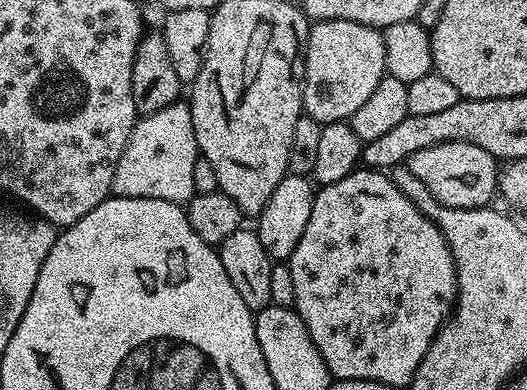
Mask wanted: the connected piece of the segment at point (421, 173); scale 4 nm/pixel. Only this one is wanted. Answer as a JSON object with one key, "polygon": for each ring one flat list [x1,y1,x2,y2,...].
{"polygon":[[442,142,433,144,433,148,421,148,413,152,405,163,409,172,413,172,441,200,441,204,449,204,449,208,481,208,491,206,497,198,499,188,500,163,485,148,477,148,477,144,464,142]]}

